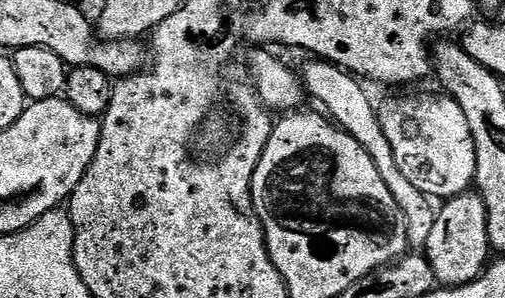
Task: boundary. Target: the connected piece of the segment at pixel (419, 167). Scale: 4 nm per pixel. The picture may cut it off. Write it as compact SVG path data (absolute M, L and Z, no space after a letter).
M438 94L391 97L381 105L378 104L376 114L403 176L429 198L439 197L438 200L444 201L453 199L472 188L476 173L476 151L465 112L450 96Z

